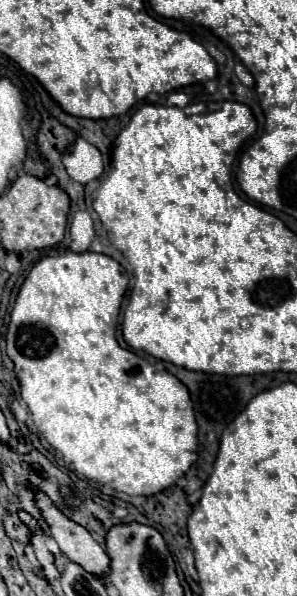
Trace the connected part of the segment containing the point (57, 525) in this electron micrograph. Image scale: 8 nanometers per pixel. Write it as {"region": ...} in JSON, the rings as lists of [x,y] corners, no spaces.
{"region":[[[34,489],[34,505],[40,509],[42,517],[50,527],[50,535],[56,539],[60,551],[66,557],[80,563],[88,573],[96,573],[96,575],[108,573],[110,567],[108,553],[82,525],[68,519],[44,491]]]}

